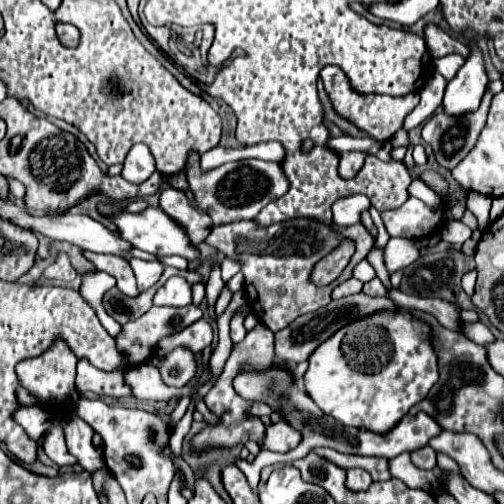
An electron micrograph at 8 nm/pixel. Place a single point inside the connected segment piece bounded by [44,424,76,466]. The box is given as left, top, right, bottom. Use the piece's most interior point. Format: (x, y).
(55, 447)

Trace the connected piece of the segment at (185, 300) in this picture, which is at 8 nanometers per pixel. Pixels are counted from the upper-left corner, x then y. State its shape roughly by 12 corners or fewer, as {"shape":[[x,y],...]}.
{"shape":[[172,276],[154,296],[156,306],[192,304],[190,284]]}

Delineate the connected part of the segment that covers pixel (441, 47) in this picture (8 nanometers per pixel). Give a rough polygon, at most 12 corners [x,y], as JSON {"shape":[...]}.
{"shape":[[428,24],[425,42],[433,59],[451,53],[470,56],[468,46]]}

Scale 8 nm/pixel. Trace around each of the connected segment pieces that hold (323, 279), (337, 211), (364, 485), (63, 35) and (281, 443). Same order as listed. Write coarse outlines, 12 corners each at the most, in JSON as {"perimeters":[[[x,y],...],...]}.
{"perimeters":[[[340,238],[322,262],[310,280],[316,286],[334,282],[348,264],[354,240]],[[364,194],[338,198],[332,204],[336,226],[360,224],[370,202]],[[352,468],[346,478],[350,490],[368,490],[372,478],[362,468]],[[56,27],[60,42],[74,48],[80,40],[76,27]],[[286,420],[266,428],[264,446],[288,452],[302,434]]]}

